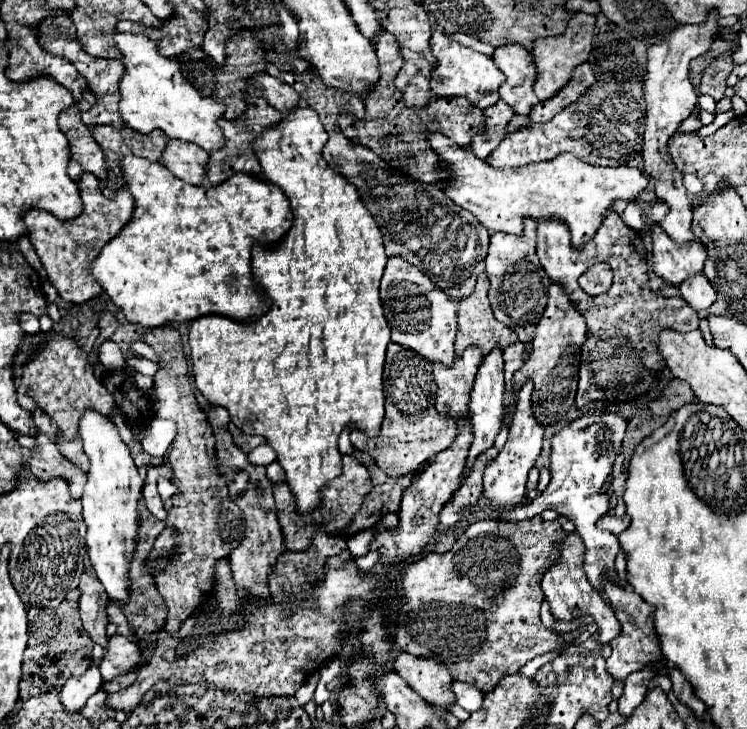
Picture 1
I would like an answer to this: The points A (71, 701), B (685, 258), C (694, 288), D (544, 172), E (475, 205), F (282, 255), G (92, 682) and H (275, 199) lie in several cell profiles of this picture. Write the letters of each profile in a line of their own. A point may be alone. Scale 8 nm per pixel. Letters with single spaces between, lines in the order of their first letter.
A G
B
C
D E
F
H

